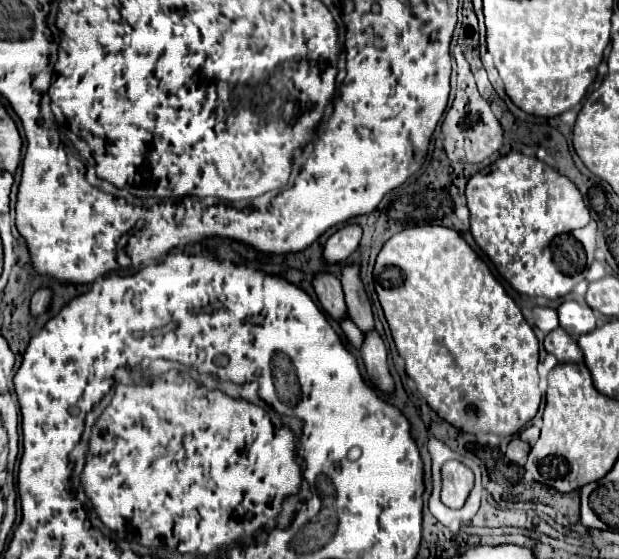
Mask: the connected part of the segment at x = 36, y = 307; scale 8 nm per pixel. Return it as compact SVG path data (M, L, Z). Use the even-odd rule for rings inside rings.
M41 286L33 294L33 298L31 298L31 312L33 312L33 316L39 316L41 312L45 312L47 304L51 302L51 296L53 296L53 290L47 288L47 286Z

